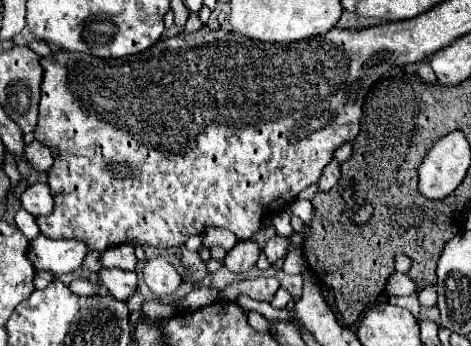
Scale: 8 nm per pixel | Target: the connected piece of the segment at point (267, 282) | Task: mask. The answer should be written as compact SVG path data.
M256 277L256 279L242 279L238 283L232 283L224 291L220 291L222 299L234 301L236 295L244 293L248 297L254 297L258 301L272 301L276 291L280 289L280 281L274 277Z

